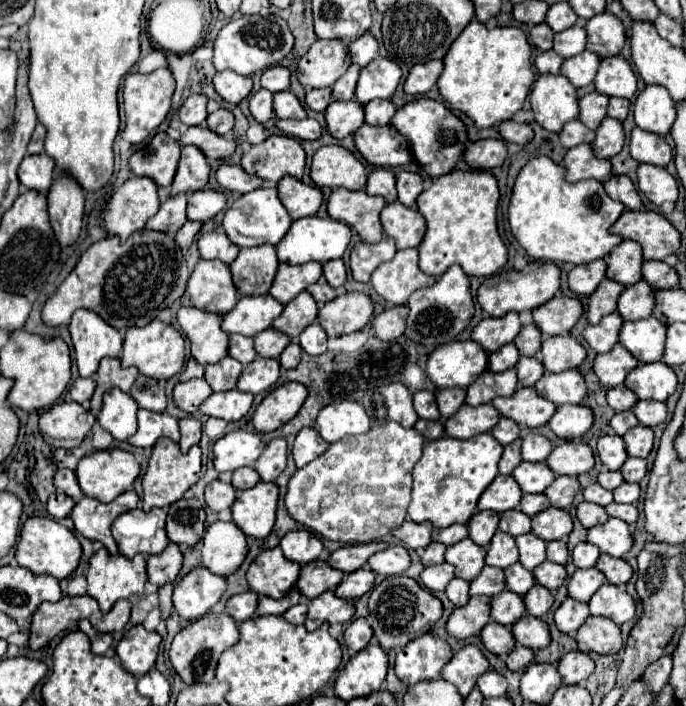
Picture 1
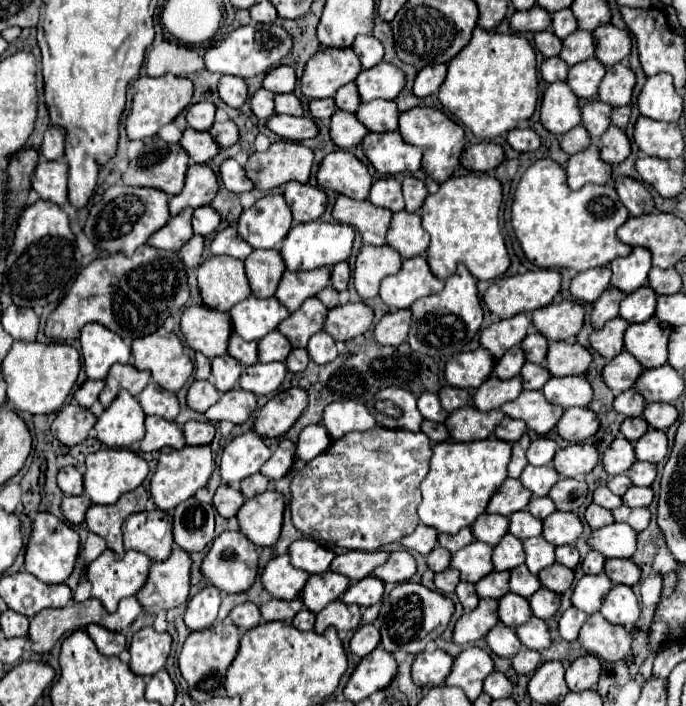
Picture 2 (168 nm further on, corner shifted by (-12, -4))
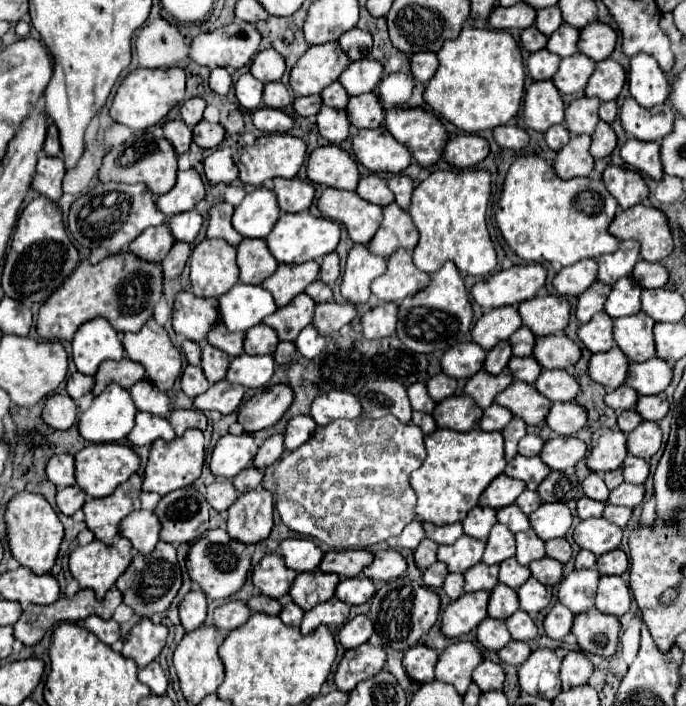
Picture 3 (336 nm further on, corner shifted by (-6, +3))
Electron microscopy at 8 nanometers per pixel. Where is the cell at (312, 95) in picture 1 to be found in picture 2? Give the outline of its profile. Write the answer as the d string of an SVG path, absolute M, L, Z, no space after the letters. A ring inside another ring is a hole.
M326 98L326 100L312 100L310 106L308 106L308 112L312 114L312 118L316 120L326 120L334 114L336 110L336 104L332 98Z

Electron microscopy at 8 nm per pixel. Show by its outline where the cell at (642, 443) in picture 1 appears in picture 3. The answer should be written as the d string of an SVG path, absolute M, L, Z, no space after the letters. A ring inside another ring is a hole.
M642 421L632 433L628 433L628 453L634 457L650 459L662 445L662 431L654 421Z

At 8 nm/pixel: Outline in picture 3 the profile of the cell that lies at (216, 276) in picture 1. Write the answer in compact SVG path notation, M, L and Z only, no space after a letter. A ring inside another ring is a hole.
M204 239L190 255L190 283L198 297L220 297L240 279L236 249L222 239Z

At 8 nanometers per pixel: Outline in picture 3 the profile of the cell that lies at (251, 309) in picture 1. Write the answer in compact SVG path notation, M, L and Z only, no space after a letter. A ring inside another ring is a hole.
M238 283L226 295L218 297L218 303L220 317L230 331L248 331L278 309L266 289L246 283Z

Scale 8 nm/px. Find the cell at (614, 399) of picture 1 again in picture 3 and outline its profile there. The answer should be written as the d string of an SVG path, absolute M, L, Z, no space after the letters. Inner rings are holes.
M622 383L618 389L610 391L604 401L606 401L606 405L612 407L614 411L626 411L626 409L634 409L634 407L636 407L638 393L632 391L626 383Z

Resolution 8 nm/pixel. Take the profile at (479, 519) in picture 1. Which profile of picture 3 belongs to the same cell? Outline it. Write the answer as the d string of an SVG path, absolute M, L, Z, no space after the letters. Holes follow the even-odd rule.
M474 507L466 519L462 521L462 527L464 527L464 533L468 537L474 537L474 539L480 539L480 541L486 541L488 539L488 533L490 529L498 523L496 519L496 509L492 507Z

